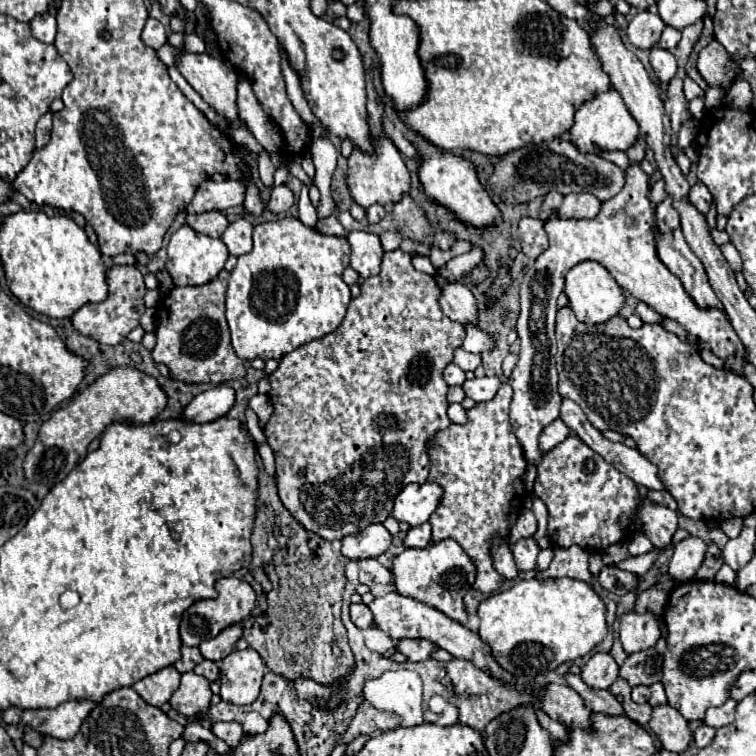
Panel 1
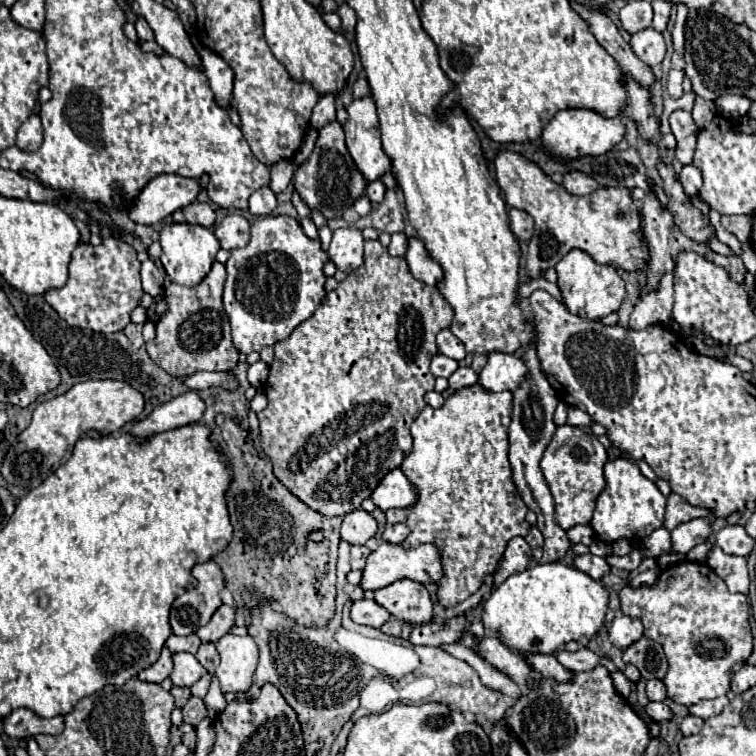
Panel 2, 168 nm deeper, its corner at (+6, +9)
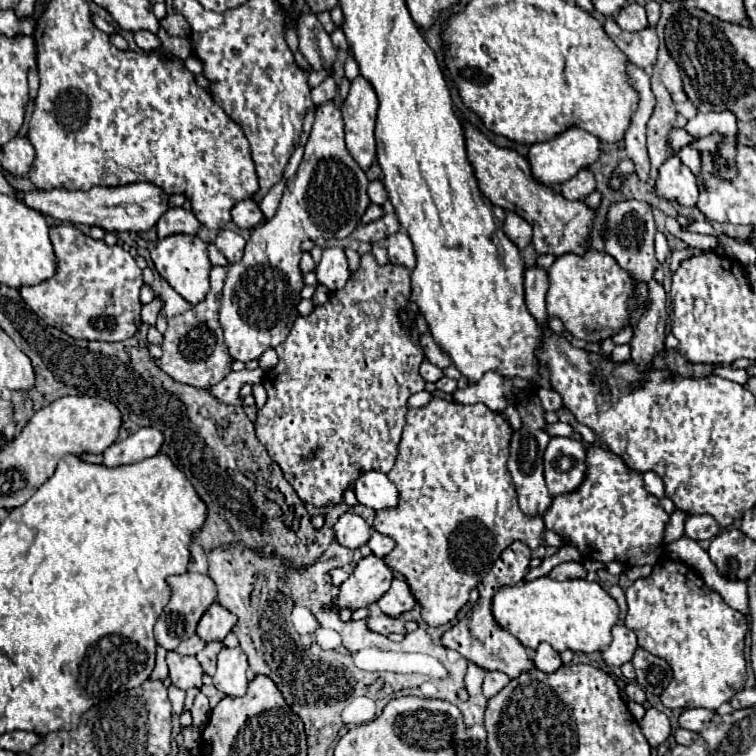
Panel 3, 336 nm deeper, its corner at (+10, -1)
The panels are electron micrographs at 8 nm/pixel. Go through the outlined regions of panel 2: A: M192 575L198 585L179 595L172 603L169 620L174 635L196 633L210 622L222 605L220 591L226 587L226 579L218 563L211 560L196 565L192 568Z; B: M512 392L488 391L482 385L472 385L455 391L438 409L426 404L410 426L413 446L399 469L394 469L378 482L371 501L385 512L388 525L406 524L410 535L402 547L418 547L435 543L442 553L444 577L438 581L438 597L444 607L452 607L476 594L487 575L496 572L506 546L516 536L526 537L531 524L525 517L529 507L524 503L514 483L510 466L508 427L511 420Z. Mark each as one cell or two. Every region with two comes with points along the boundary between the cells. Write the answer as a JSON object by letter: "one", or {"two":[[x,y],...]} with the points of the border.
{"A":"one","B":{"two":[[399,467],[417,489],[417,499],[410,508],[392,507],[384,511]]}}

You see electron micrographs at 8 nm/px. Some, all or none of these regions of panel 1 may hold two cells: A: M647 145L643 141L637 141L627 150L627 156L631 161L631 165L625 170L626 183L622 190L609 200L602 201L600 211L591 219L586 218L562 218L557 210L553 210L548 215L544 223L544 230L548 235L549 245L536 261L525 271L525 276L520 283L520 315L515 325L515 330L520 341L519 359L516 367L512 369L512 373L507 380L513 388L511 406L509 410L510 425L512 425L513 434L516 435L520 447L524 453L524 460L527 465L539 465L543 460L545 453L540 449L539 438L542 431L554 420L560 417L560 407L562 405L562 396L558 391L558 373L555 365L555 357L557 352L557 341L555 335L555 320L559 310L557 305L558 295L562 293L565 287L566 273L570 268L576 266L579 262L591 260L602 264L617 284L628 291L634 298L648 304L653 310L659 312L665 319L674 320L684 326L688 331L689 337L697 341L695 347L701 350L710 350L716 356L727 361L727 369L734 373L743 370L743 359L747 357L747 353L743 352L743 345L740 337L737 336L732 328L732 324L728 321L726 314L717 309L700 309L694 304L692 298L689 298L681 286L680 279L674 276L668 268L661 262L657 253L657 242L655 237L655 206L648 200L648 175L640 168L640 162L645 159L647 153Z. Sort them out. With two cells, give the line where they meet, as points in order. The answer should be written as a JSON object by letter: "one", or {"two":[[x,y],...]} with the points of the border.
{"A":"one"}

